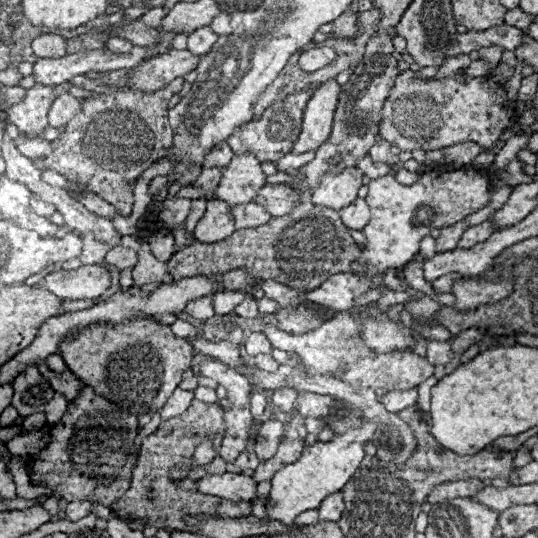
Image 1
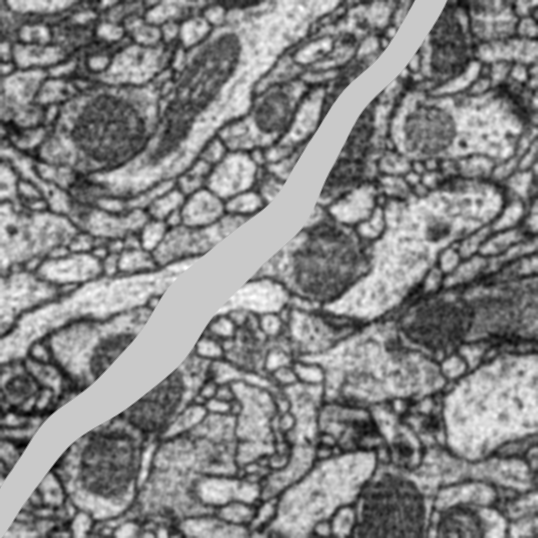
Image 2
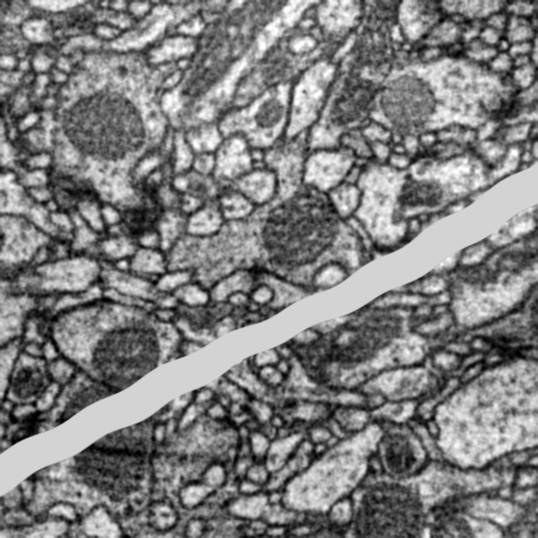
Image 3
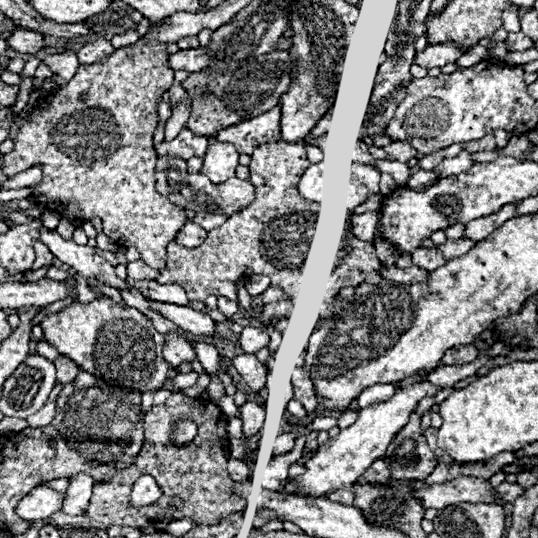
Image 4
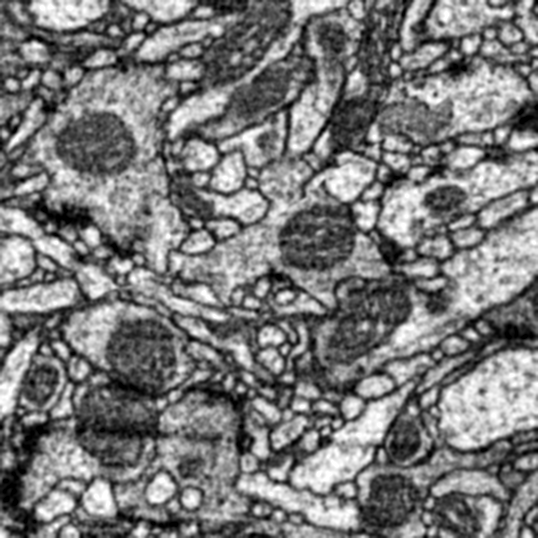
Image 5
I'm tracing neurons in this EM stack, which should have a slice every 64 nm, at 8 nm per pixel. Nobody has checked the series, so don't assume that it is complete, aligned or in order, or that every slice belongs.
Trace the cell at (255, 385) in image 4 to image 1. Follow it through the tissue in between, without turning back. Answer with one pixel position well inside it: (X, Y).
(266, 363)

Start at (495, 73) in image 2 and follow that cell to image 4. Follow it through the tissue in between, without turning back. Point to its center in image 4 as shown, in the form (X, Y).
(517, 41)

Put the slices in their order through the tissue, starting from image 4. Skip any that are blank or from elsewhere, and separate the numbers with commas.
4, 5, 3, 1, 2

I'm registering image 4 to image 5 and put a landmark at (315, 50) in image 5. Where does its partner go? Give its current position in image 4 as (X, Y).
(310, 40)

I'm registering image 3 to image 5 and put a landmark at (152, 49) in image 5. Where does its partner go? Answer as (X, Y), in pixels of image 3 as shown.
(153, 27)

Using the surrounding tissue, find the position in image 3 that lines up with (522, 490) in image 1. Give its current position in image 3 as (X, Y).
(530, 505)

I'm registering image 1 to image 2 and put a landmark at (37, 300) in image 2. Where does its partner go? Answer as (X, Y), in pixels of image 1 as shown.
(54, 313)

